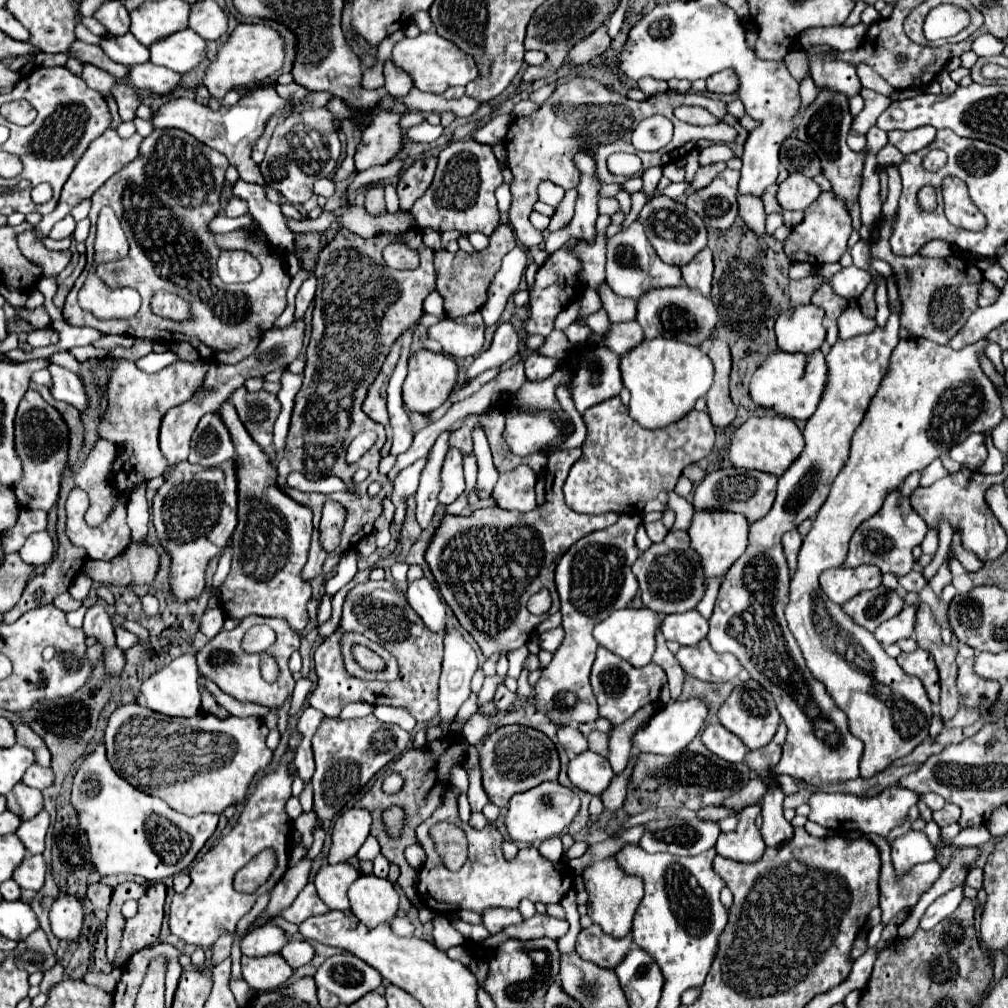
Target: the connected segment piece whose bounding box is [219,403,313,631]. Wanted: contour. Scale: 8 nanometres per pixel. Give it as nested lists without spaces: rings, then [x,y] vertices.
[[[223,403],[219,413],[223,415],[223,421],[227,423],[227,429],[231,431],[237,455],[235,461],[241,465],[239,467],[239,523],[237,529],[233,533],[233,563],[231,563],[231,571],[225,579],[225,583],[221,585],[221,599],[223,599],[223,607],[227,611],[229,617],[233,619],[243,619],[247,615],[263,615],[263,617],[281,617],[287,619],[291,623],[291,627],[303,631],[307,625],[307,601],[311,599],[311,585],[307,581],[303,581],[301,569],[307,563],[307,553],[309,553],[309,545],[311,545],[311,533],[313,533],[313,515],[311,511],[307,511],[307,507],[299,507],[299,503],[295,503],[293,499],[287,499],[287,495],[283,495],[283,491],[279,491],[277,483],[275,483],[275,465],[271,465],[271,461],[267,459],[267,455],[263,453],[263,449],[259,449],[259,445],[251,439],[251,435],[247,435],[247,429],[243,427],[235,407],[231,403]]]

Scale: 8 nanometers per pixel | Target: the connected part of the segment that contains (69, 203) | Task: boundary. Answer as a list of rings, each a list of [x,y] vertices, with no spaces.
[[[107,129],[99,139],[95,139],[95,141],[91,143],[91,147],[85,151],[83,159],[75,165],[75,169],[73,169],[73,173],[69,175],[67,183],[63,185],[63,193],[61,193],[61,199],[59,199],[57,209],[55,209],[51,215],[45,215],[45,217],[33,227],[35,239],[37,239],[37,241],[43,241],[45,237],[49,237],[51,227],[53,227],[59,219],[63,219],[67,213],[71,213],[71,209],[73,209],[77,203],[81,203],[83,199],[89,199],[109,177],[113,177],[113,175],[115,175],[117,171],[121,171],[127,163],[131,163],[131,161],[139,155],[139,145],[141,145],[141,141],[143,141],[143,137],[137,135],[137,133],[135,133],[133,137],[129,137],[129,139],[121,139],[115,129]]]

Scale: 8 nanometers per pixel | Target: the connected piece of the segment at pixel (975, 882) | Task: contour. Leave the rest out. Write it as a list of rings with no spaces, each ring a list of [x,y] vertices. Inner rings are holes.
[[[971,867],[969,873],[967,873],[965,883],[967,883],[969,887],[981,889],[981,887],[983,887],[983,869],[981,869],[981,867]]]

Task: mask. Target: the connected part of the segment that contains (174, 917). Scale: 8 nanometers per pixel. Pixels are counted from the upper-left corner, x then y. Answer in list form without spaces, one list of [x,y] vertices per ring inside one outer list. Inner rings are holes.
[[[293,731],[289,739],[289,751],[283,755],[279,767],[265,775],[253,789],[253,793],[247,799],[247,805],[239,817],[239,823],[231,829],[229,835],[225,835],[213,849],[209,849],[199,863],[191,865],[191,885],[183,891],[177,893],[171,901],[171,917],[169,917],[169,927],[171,933],[183,939],[185,943],[193,943],[197,947],[211,947],[223,933],[235,931],[237,921],[251,911],[255,899],[269,891],[281,875],[287,871],[287,857],[289,857],[289,847],[291,847],[291,819],[285,813],[285,803],[291,797],[291,783],[293,779],[289,777],[287,763],[295,753],[295,747],[299,745],[301,735]],[[273,847],[277,855],[277,867],[273,869],[271,877],[259,885],[253,893],[241,893],[233,887],[233,877],[235,873],[245,867],[259,851]]]

